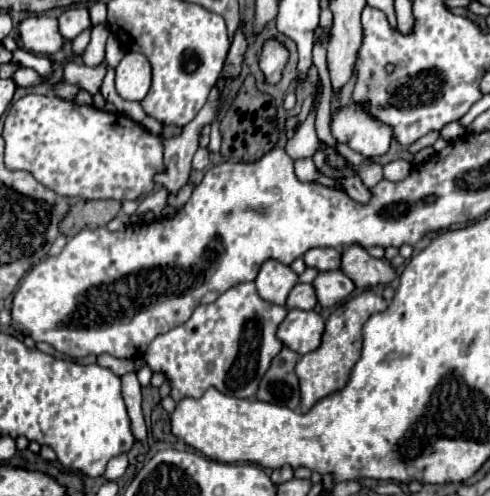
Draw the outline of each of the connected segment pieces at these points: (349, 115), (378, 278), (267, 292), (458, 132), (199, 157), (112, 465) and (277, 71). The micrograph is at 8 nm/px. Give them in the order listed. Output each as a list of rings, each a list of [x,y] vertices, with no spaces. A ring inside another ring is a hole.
[[[348,104],[336,116],[332,116],[330,126],[338,142],[348,144],[362,156],[384,154],[390,146],[390,128],[370,118],[364,108],[360,110],[360,106]]]
[[[350,246],[342,252],[340,270],[354,280],[356,288],[366,290],[372,286],[386,286],[394,280],[396,270],[388,260],[372,258],[364,248]]]
[[[266,260],[258,272],[258,278],[254,280],[258,294],[278,306],[284,306],[292,286],[298,284],[298,274],[276,260]]]
[[[448,124],[448,126],[444,126],[440,130],[440,138],[444,138],[446,142],[456,140],[456,138],[462,138],[464,134],[466,134],[466,128],[464,126],[452,126],[452,124]]]
[[[198,148],[198,152],[194,154],[194,160],[192,160],[192,168],[194,170],[204,170],[208,168],[210,160],[208,160],[208,150],[206,148]]]
[[[118,454],[116,458],[112,458],[112,462],[108,462],[104,476],[106,476],[108,480],[116,480],[116,478],[120,478],[120,476],[126,472],[126,466],[128,466],[126,454]]]
[[[278,38],[264,40],[264,46],[262,46],[262,52],[258,58],[258,66],[264,74],[266,84],[274,86],[282,80],[282,72],[288,64],[288,58],[290,58],[290,52]]]

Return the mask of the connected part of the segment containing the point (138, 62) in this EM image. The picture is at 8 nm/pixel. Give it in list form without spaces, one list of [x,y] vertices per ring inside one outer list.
[[[126,52],[116,66],[116,90],[124,100],[140,102],[150,90],[150,62],[140,52]]]

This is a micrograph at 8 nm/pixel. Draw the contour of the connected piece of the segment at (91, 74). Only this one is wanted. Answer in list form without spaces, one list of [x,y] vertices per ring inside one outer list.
[[[72,60],[64,68],[64,78],[66,78],[66,82],[80,86],[94,96],[94,94],[100,92],[102,80],[106,76],[106,68],[108,68],[106,60],[100,62],[98,66],[86,66],[80,60]]]

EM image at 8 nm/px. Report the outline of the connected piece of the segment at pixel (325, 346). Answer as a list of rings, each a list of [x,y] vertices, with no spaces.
[[[366,290],[366,292],[358,294],[356,298],[348,300],[346,304],[338,306],[332,312],[332,316],[326,322],[326,330],[324,330],[320,348],[304,354],[296,364],[296,374],[300,378],[300,408],[302,408],[302,412],[308,412],[318,400],[342,390],[348,384],[352,366],[358,362],[360,350],[362,350],[362,326],[372,314],[384,312],[386,308],[388,308],[388,302],[380,294]]]

